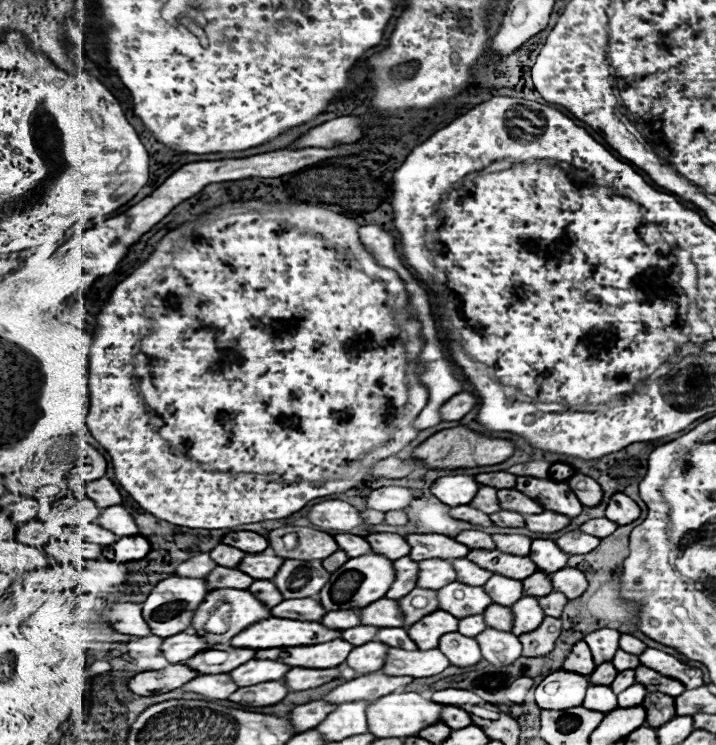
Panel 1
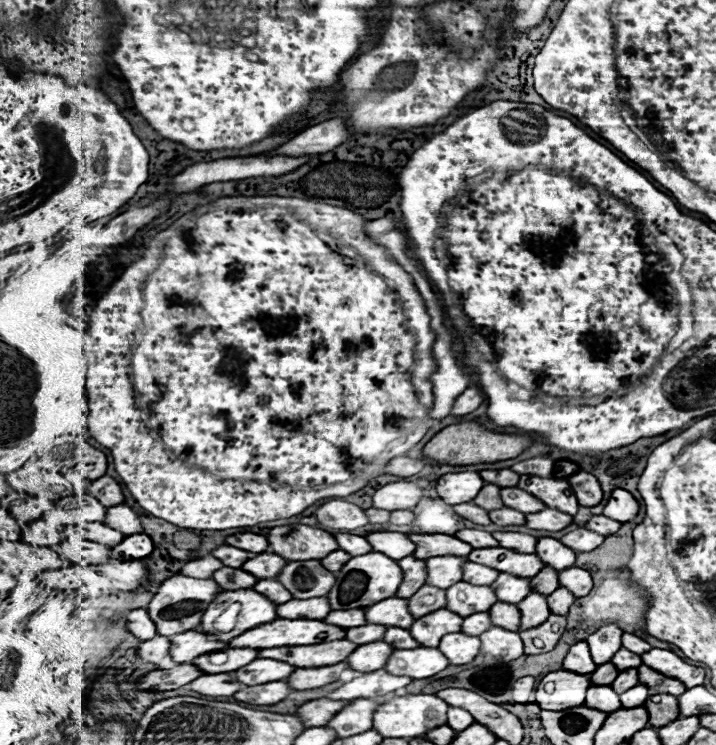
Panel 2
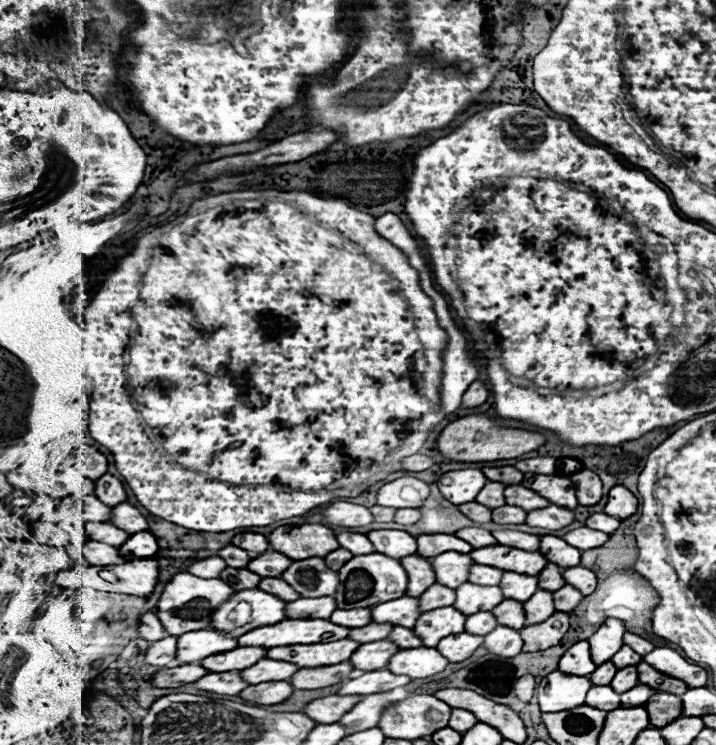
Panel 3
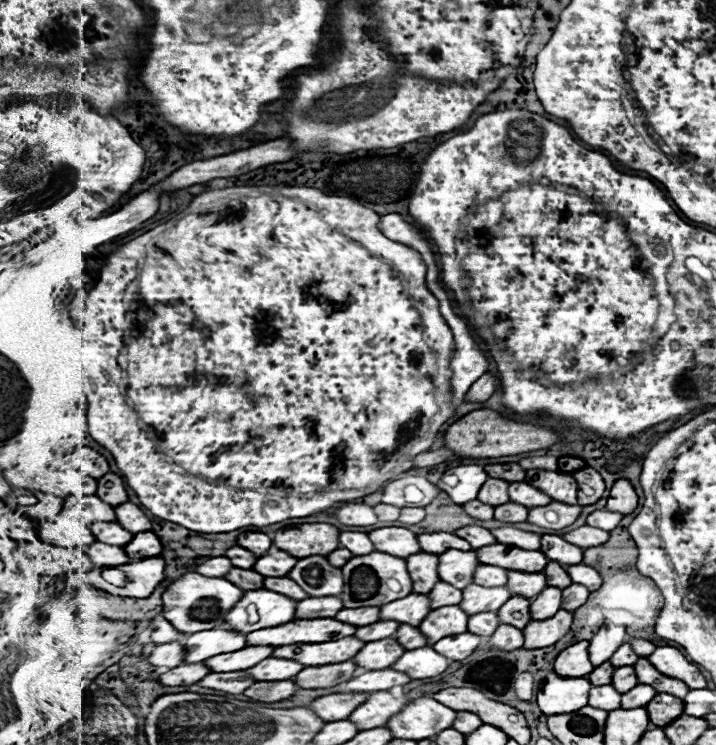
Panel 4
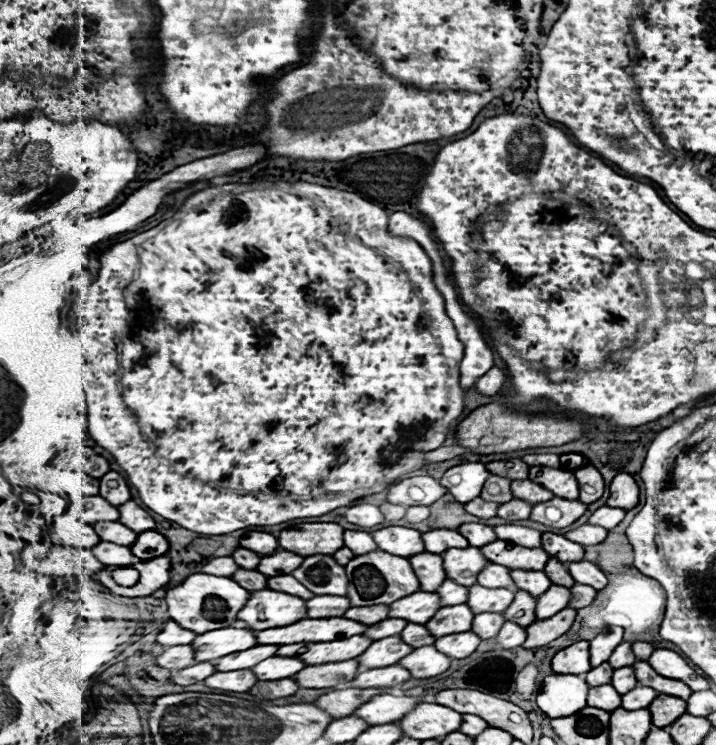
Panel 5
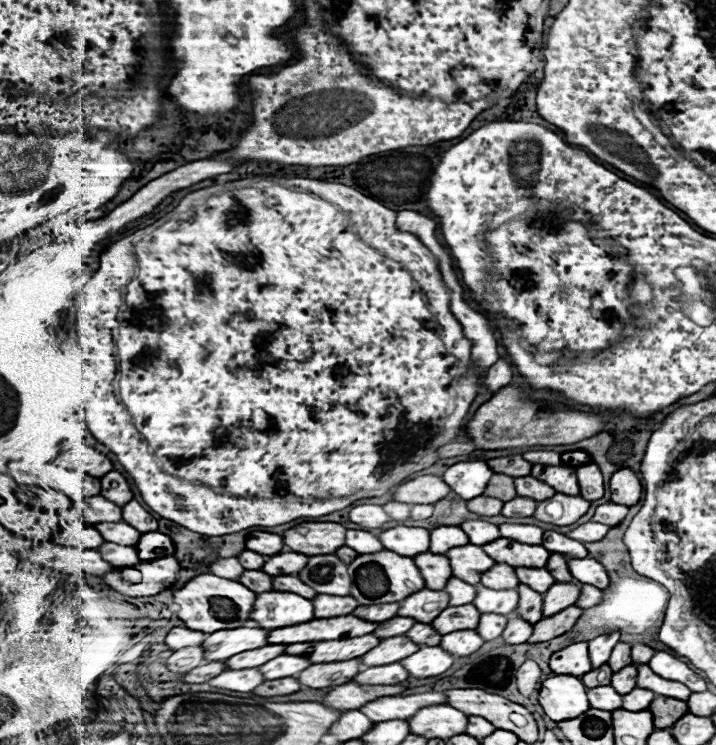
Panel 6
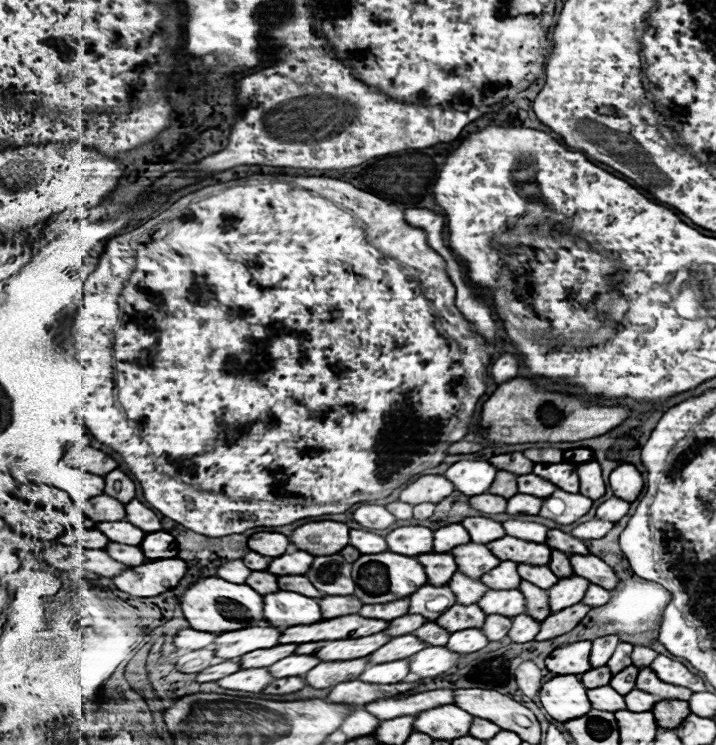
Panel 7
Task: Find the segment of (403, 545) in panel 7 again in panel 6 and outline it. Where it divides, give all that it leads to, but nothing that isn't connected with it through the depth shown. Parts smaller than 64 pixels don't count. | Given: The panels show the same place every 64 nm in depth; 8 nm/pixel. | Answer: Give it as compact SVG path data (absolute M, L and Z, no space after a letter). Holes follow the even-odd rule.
M396 526L396 528L382 532L380 542L384 544L386 550L412 558L412 556L416 556L416 552L428 552L430 532L426 528Z

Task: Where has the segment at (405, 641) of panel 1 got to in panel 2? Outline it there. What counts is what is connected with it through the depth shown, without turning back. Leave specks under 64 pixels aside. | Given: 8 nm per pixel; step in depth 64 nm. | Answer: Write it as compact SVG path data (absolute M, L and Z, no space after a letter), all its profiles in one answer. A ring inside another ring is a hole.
M398 626L388 628L382 640L384 640L384 642L388 642L388 644L392 644L394 648L418 648L418 646L420 646L420 644L410 636L410 632L408 632L408 630L398 628Z

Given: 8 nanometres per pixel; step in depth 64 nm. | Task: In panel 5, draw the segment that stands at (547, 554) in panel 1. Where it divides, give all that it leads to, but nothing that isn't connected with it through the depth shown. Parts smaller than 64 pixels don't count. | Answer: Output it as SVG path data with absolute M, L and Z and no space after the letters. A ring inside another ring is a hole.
M554 532L542 534L542 548L552 558L562 560L564 564L584 558L584 546L582 544L576 544L572 540L566 540L566 536L560 536L560 534L554 534Z

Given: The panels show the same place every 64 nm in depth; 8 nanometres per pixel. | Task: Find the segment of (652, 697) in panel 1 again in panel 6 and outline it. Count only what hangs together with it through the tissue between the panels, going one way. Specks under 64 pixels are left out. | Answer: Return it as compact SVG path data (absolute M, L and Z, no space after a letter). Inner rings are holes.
M658 698L650 704L650 712L654 714L654 726L656 728L670 728L680 720L680 716L688 714L688 706L682 700L674 698Z

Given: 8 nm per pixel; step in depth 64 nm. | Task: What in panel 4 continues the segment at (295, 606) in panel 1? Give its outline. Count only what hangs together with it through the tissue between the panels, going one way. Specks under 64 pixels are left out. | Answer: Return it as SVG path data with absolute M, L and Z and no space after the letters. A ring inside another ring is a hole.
M312 596L312 598L298 602L296 616L304 616L304 618L336 616L340 608L344 608L344 602L340 596Z

